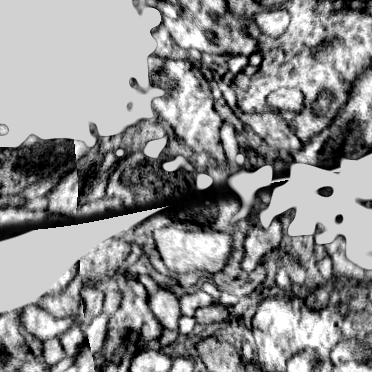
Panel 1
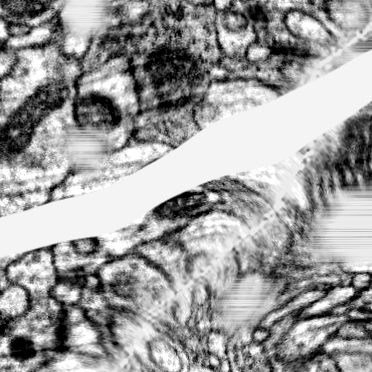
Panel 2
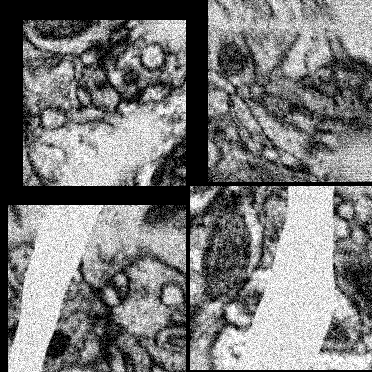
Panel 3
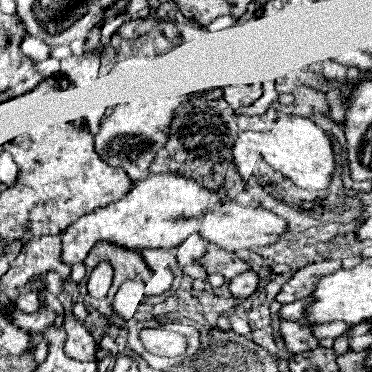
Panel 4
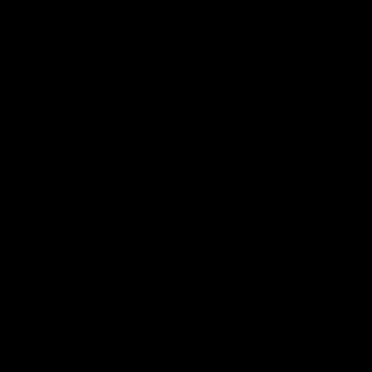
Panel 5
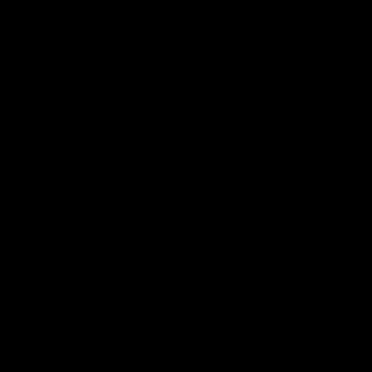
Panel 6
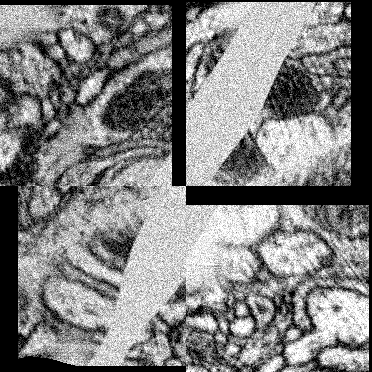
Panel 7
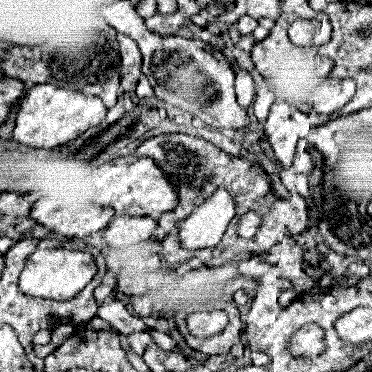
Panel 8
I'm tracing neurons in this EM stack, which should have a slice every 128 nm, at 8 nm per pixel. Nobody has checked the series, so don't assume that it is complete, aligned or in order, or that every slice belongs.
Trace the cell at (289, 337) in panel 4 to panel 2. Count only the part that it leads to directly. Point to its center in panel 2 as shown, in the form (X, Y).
(305, 338)

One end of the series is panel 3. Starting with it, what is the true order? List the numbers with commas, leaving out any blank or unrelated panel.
3, 2, 4, 7, 8, 1

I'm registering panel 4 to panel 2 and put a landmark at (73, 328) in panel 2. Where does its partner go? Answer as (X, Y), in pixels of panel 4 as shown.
(62, 333)

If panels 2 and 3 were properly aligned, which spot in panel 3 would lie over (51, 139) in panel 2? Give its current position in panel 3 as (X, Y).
(225, 320)

